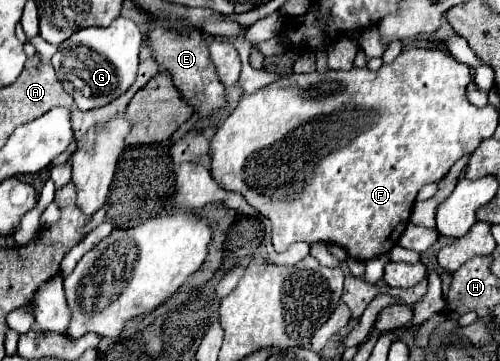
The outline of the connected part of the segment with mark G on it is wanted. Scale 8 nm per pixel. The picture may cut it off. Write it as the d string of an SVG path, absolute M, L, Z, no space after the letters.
M117 17L109 27L87 27L63 41L53 55L53 67L63 89L75 99L81 111L103 107L123 95L137 77L139 49L145 37L141 29L125 17Z

